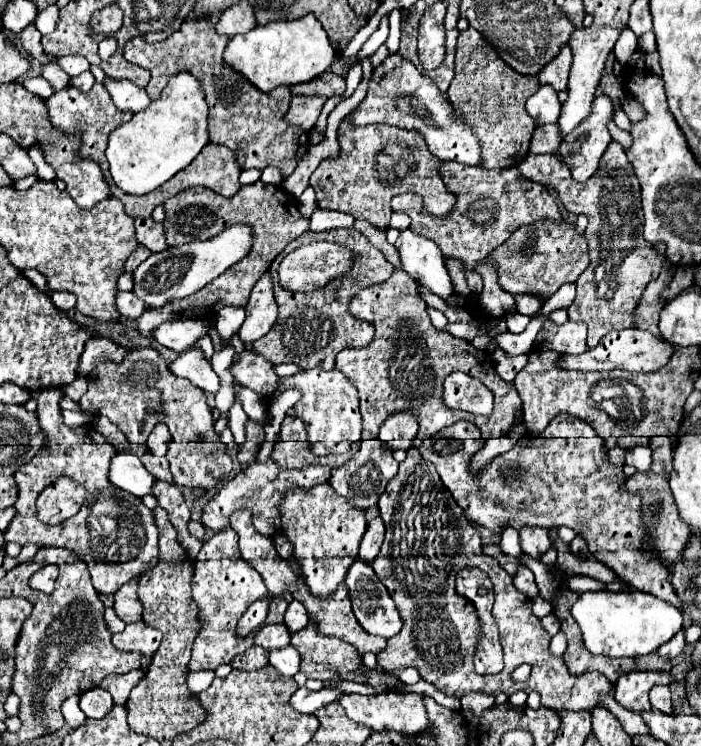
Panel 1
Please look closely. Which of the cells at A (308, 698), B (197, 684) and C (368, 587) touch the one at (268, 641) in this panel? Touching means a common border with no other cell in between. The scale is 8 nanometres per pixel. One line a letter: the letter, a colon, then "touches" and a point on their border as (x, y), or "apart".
A: apart
B: apart
C: apart

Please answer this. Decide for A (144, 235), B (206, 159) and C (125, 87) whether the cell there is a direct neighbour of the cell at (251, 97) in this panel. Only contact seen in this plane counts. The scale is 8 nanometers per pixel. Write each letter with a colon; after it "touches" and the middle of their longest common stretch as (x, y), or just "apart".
A: apart
B: touches (230, 151)
C: touches (148, 94)

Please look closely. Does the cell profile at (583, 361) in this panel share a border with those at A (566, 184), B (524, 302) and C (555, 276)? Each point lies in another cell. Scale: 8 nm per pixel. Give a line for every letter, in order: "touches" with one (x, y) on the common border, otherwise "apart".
A: touches (608, 332)
B: apart
C: apart

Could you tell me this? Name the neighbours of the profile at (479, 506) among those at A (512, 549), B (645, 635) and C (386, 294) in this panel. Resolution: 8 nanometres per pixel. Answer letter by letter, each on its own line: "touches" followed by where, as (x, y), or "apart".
A: touches (509, 524)
B: touches (657, 597)
C: touches (429, 435)

